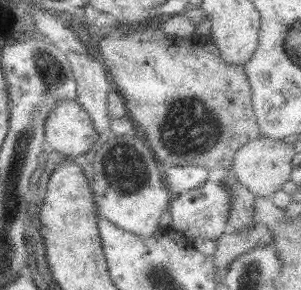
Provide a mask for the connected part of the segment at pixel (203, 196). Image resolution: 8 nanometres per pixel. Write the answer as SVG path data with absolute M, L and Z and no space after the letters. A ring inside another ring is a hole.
M206 180L200 187L190 189L179 195L172 196L169 203L169 212L172 216L170 229L182 234L184 239L192 237L204 239L218 239L228 230L228 216L231 208L231 193L223 181Z

